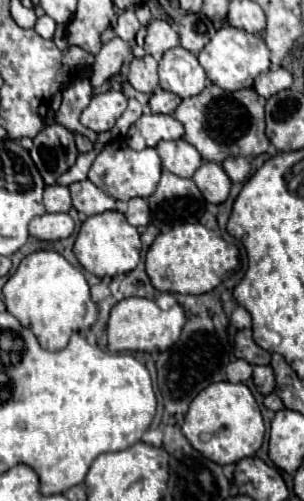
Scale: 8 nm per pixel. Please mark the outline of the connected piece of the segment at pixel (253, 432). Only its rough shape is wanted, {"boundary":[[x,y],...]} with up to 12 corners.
{"boundary":[[249,387],[191,401],[183,435],[227,465],[255,455],[265,425]]}

